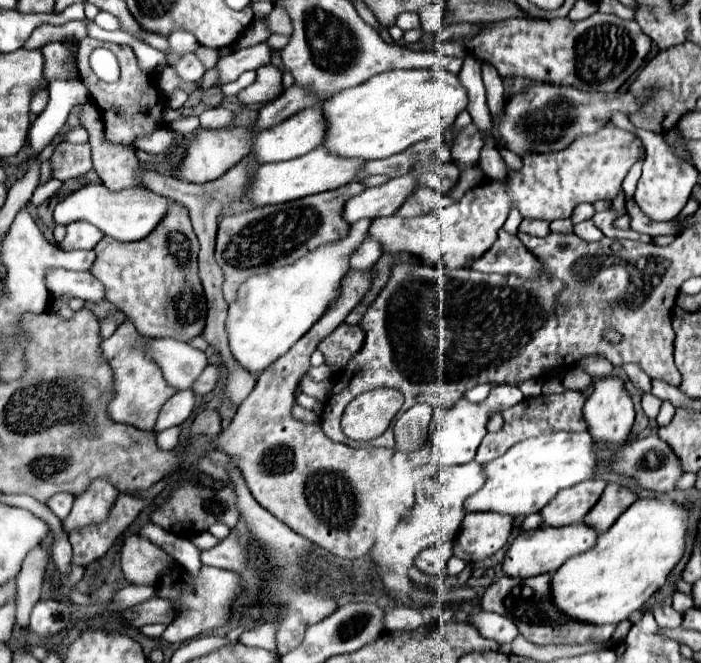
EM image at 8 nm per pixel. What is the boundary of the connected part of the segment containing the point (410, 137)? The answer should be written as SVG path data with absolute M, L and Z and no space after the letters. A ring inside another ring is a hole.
M434 67L434 69L394 69L386 73L378 73L370 77L370 81L356 85L354 89L344 89L342 93L336 93L330 101L322 103L326 109L326 121L328 121L328 137L324 147L330 149L334 155L342 157L362 157L366 161L370 159L386 159L390 155L402 153L410 145L424 141L436 133L444 133L458 113L462 113L468 107L468 95L462 87L458 75Z

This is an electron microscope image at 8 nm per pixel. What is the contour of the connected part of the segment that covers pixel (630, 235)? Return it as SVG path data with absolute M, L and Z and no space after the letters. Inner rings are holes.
M606 209L601 212L596 212L592 217L592 220L595 222L595 225L602 231L602 233L610 238L624 238L630 239L634 241L642 241L643 243L650 243L651 236L647 234L641 234L635 232L631 229L619 229L613 225L615 219L617 217L625 214L625 210L621 210L620 212L611 213L610 210Z

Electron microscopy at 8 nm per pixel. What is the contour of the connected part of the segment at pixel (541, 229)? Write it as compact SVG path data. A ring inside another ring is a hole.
M524 219L518 227L518 231L522 233L530 233L530 235L548 235L550 233L550 223L548 221L536 221L536 219Z

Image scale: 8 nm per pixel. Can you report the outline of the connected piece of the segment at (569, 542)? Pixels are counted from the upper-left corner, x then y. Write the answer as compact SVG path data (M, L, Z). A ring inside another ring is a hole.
M580 521L578 525L564 525L564 527L542 525L534 531L522 531L506 551L504 573L510 577L534 577L548 571L556 571L566 559L592 549L596 539L598 531L584 521Z

